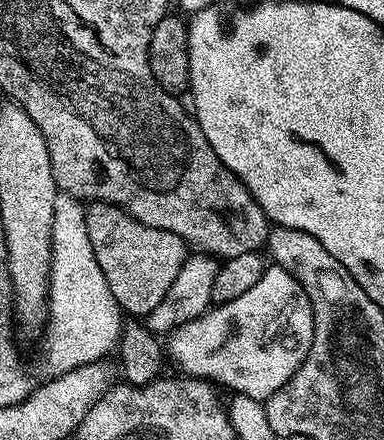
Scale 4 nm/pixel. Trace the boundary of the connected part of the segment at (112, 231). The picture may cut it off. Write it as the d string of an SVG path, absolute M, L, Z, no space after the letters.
M91 204L86 207L85 228L89 228L89 244L93 244L93 256L97 256L97 264L101 264L101 272L105 272L105 284L109 284L109 292L113 292L113 300L118 304L120 311L124 315L130 316L135 320L146 319L149 312L153 312L153 308L157 308L157 304L161 304L161 300L167 298L169 288L173 288L173 280L177 280L177 272L181 272L183 262L189 257L189 247L186 242L181 240L181 236L177 236L173 232L165 232L157 228L149 228L145 224L138 222L133 216L129 216L122 210L120 206L112 206L110 204Z

